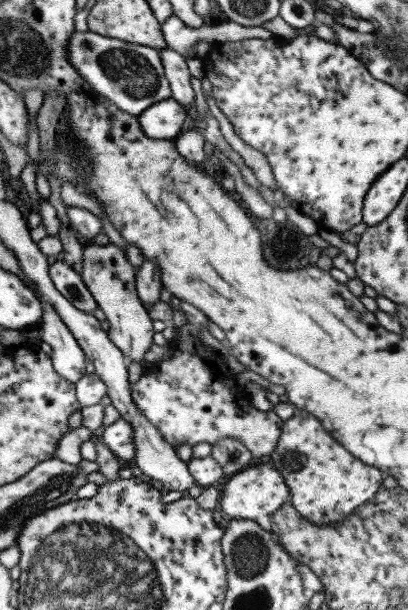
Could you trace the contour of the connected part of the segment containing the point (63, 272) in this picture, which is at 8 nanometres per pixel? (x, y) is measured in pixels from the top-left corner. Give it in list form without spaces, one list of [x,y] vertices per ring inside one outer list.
[[[54,261],[48,265],[48,276],[54,288],[74,306],[78,311],[91,314],[97,307],[96,301],[86,289],[86,285],[78,273],[76,273],[64,261]]]

